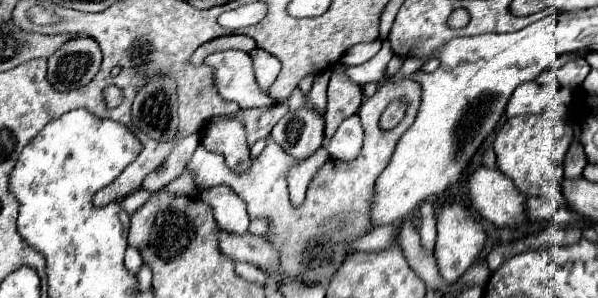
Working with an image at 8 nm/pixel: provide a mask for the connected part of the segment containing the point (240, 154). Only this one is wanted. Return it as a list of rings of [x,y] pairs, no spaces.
[[[233,120],[215,122],[211,128],[205,128],[203,146],[211,152],[217,152],[225,158],[225,164],[233,172],[245,172],[251,164],[249,146],[245,142],[245,126]]]

